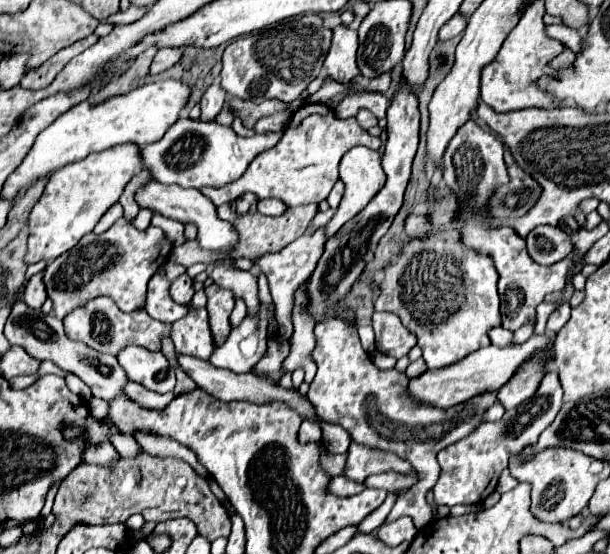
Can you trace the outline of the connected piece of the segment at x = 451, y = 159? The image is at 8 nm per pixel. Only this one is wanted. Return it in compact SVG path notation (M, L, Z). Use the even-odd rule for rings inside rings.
M467 121L457 135L447 145L447 151L443 155L443 181L451 191L455 191L461 199L461 217L457 219L457 225L463 231L463 243L467 247L487 253L495 269L499 273L499 295L501 295L501 325L509 331L517 331L527 321L535 319L535 307L545 299L545 295L561 291L565 287L565 275L571 267L571 257L565 261L555 263L553 267L543 267L531 261L531 257L525 251L525 241L511 229L511 227L499 227L491 229L491 221L485 215L485 203L489 201L491 193L509 181L507 167L503 163L503 143L501 139L481 129L475 121Z

